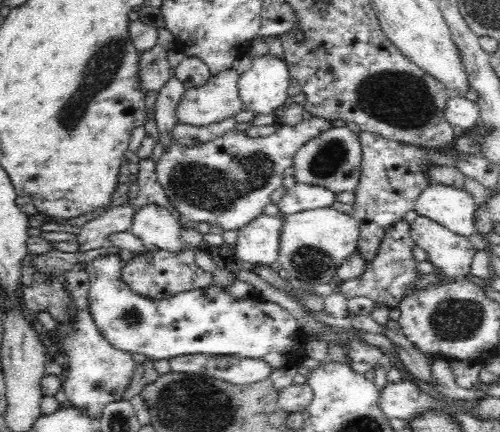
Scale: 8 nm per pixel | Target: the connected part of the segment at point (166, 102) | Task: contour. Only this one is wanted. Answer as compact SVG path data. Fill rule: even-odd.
M172 74L170 80L158 90L156 100L156 124L159 130L159 140L166 150L173 142L171 128L180 123L176 117L176 108L184 96L186 85Z

